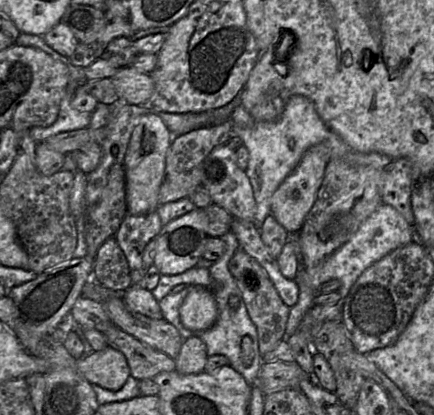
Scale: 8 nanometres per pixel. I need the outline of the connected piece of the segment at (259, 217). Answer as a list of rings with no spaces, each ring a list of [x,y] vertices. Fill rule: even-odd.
[[[291,95],[288,97],[285,109],[279,119],[273,122],[256,122],[251,128],[246,127],[232,127],[232,136],[239,136],[243,145],[249,152],[249,160],[245,173],[248,176],[256,201],[255,225],[260,229],[267,216],[271,215],[271,197],[277,190],[284,179],[297,167],[300,163],[304,153],[314,145],[323,143],[330,149],[330,155],[337,157],[352,166],[358,167],[372,167],[377,170],[382,170],[389,165],[393,159],[379,153],[361,153],[351,150],[342,139],[330,130],[326,124],[319,117],[315,106],[311,100],[302,95]]]

